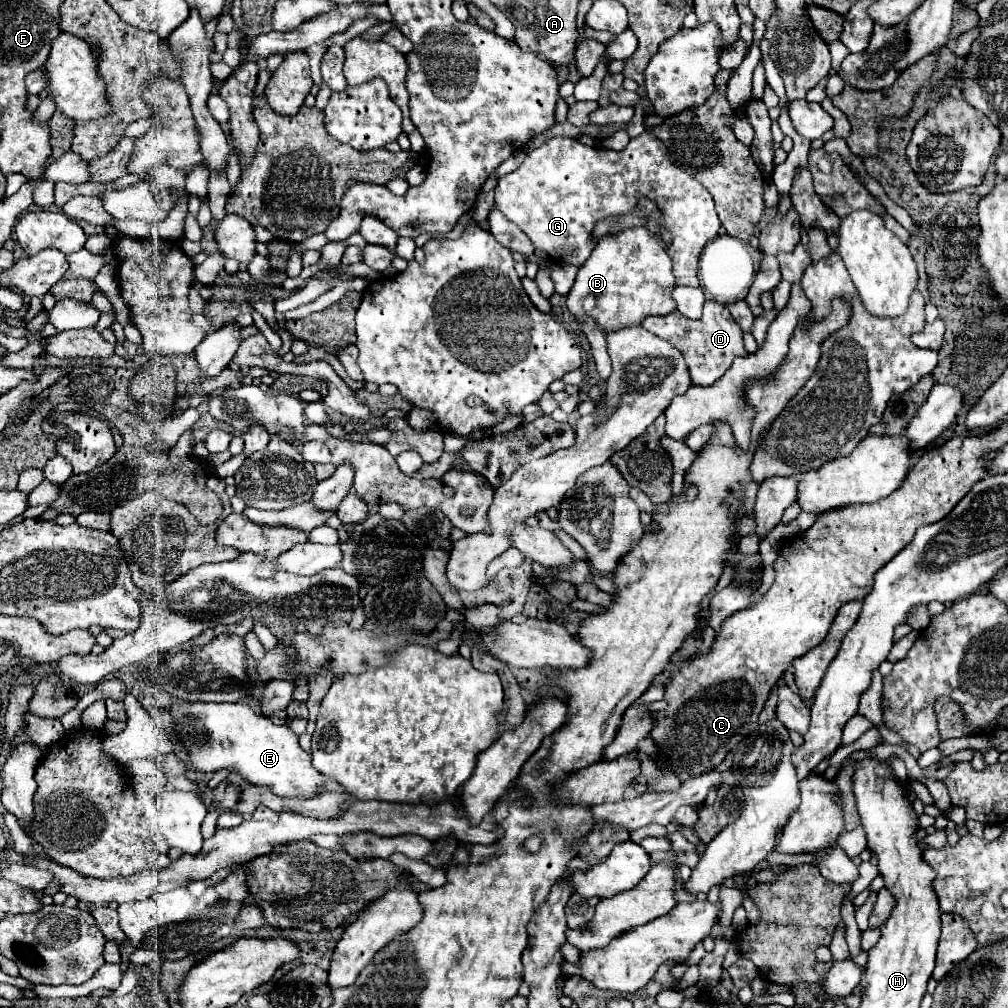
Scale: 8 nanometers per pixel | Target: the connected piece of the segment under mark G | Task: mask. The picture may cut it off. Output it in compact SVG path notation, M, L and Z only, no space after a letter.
M643 132L641 136L631 138L629 146L621 152L603 146L587 146L579 140L563 136L549 138L545 144L531 150L515 172L499 178L495 188L495 208L499 208L507 220L517 224L529 236L535 250L543 250L551 260L567 262L577 268L585 264L595 246L595 226L607 218L617 216L617 228L609 228L607 236L641 226L647 228L647 232L655 238L663 240L661 230L667 230L671 240L665 242L665 248L673 260L673 274L677 278L697 274L697 260L703 246L711 238L717 238L721 228L713 198L707 188L701 182L695 182L695 178L691 178L683 168L673 164L663 142L651 132Z

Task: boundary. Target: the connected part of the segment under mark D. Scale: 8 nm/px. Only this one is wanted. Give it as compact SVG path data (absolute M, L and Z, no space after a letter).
M707 300L707 304L711 308L705 308L703 316L699 320L689 320L683 314L679 314L679 310L675 310L669 316L653 316L653 318L647 318L643 322L643 328L647 328L649 332L665 338L667 342L671 342L673 346L677 346L683 352L685 362L687 362L689 372L691 372L691 380L697 386L715 384L727 372L733 358L747 354L747 350L743 346L741 328L731 318L729 310L723 304L717 304L717 302L711 302L711 300Z

